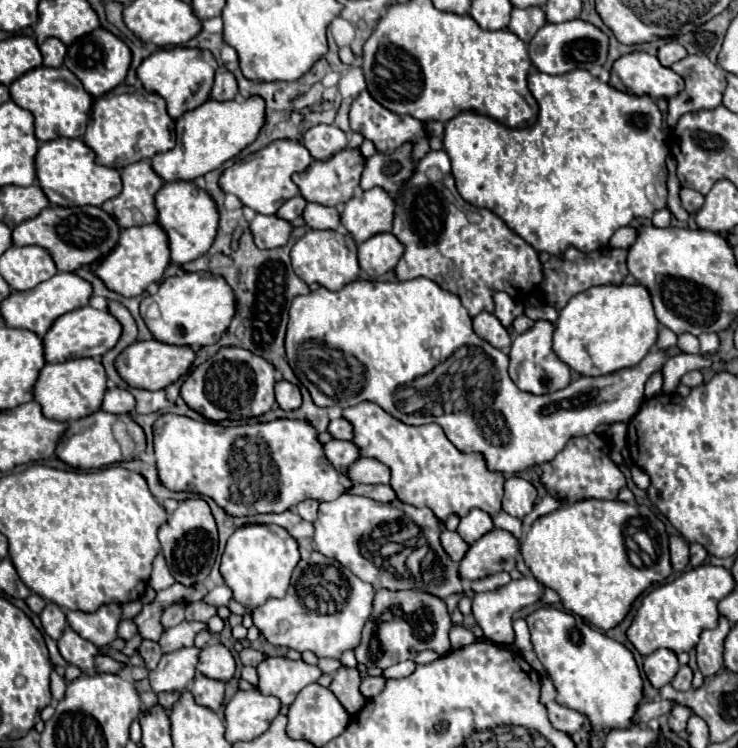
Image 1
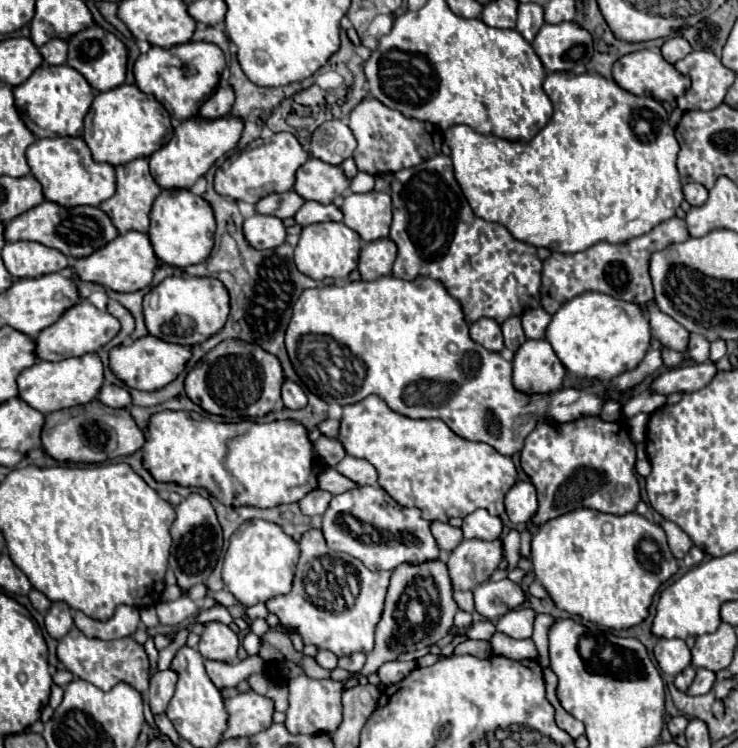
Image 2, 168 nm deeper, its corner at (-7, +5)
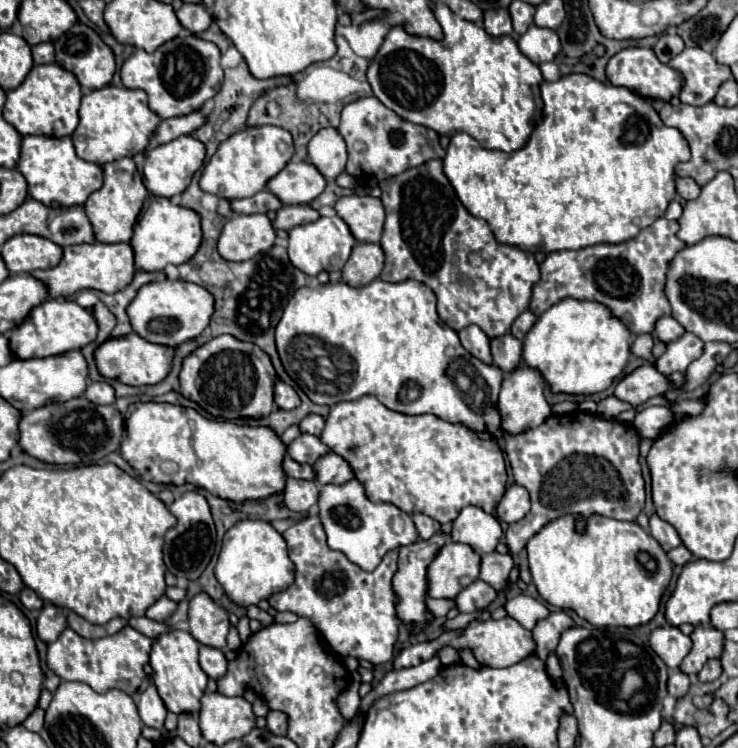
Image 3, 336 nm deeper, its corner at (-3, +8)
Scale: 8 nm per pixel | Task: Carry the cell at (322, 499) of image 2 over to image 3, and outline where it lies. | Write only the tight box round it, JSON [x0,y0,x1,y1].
[283,478,319,512]

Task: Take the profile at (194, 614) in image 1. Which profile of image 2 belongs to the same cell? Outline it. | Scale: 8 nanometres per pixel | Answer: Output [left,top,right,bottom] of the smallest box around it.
[155,597,199,627]

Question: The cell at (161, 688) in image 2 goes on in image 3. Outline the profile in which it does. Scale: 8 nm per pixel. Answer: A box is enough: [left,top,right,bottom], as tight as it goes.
[137,684,167,728]

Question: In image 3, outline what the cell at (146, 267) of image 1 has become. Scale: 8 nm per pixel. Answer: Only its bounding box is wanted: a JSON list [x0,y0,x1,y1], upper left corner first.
[31,242,137,298]

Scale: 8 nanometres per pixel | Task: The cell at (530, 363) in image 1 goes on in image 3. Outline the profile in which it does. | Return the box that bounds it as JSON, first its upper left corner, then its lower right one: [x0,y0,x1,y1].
[499,366,551,436]

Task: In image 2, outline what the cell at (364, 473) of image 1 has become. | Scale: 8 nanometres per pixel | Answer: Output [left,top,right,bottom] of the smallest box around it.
[335,455,377,485]

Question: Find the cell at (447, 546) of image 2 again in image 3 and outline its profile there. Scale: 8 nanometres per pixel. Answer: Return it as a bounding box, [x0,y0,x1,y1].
[411,514,441,538]

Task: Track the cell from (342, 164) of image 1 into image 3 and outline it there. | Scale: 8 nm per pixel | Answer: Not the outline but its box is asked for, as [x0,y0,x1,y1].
[265,160,325,204]

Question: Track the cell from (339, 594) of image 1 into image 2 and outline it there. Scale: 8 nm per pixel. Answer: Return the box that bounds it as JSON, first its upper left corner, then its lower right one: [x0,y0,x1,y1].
[265,529,391,657]

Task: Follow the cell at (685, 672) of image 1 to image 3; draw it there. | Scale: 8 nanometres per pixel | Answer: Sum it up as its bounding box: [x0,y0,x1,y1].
[669,670,689,698]

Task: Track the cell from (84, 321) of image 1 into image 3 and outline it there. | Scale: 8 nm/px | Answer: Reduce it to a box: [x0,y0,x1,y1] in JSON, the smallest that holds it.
[9,298,97,358]

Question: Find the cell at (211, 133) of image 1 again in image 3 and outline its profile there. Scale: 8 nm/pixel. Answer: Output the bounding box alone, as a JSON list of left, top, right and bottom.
[143,136,205,198]

